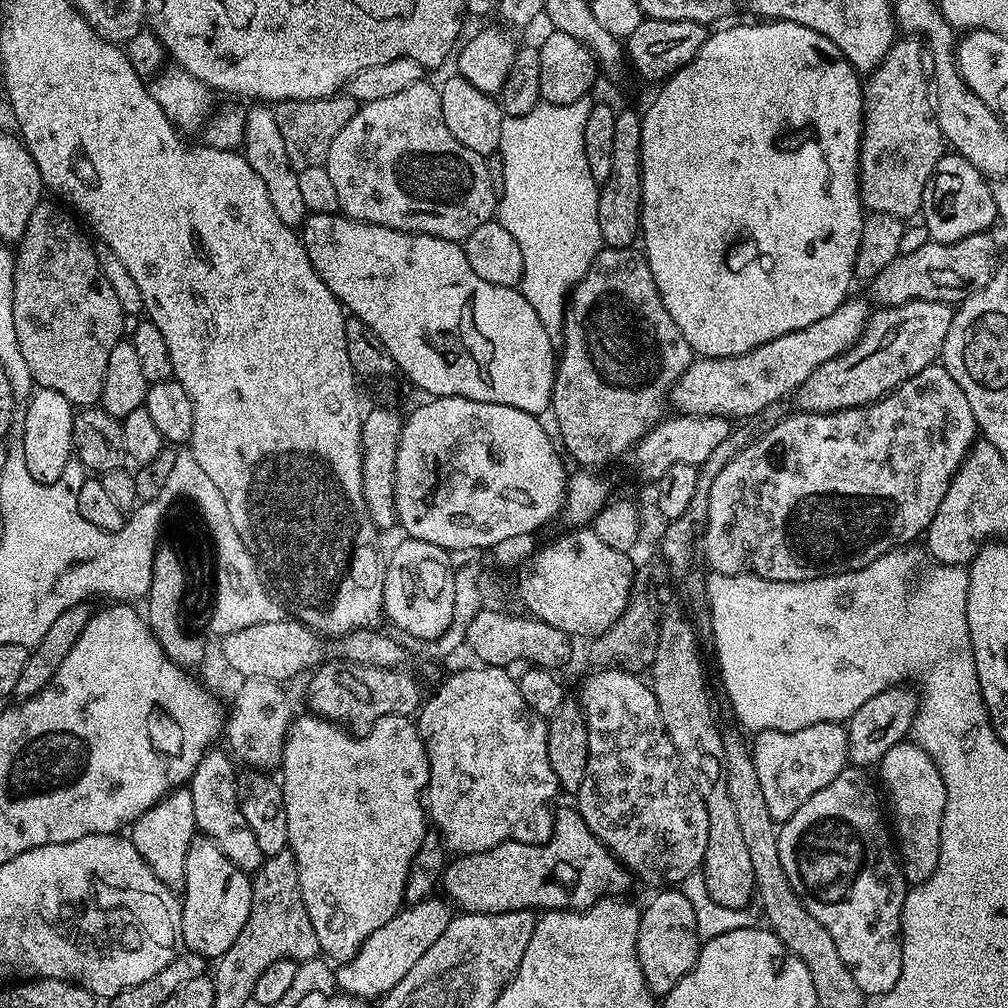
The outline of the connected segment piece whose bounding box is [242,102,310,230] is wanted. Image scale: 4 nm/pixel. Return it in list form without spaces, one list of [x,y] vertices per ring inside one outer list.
[[[256,102],[251,107],[252,109],[244,112],[245,132],[242,155],[246,158],[246,162],[250,162],[254,174],[262,178],[262,183],[266,186],[266,194],[270,198],[270,203],[274,205],[278,219],[294,230],[299,229],[310,213],[298,187],[298,172],[290,166],[290,158],[286,158],[286,145],[282,139],[282,130],[278,130],[278,118],[267,103]]]

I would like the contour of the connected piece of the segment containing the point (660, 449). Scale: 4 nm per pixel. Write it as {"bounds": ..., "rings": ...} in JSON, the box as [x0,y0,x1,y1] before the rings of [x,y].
{"bounds":[631,414,730,482],"rings":[[[672,414],[652,427],[646,435],[631,449],[632,468],[640,480],[655,482],[670,470],[670,466],[679,464],[695,464],[699,466],[706,462],[710,450],[726,438],[730,424],[722,416],[685,416],[683,414]]]}

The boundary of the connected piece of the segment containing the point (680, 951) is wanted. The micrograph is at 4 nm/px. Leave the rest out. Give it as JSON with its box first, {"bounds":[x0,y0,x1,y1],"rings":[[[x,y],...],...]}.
{"bounds":[638,890,702,998],"rings":[[[672,890],[657,891],[660,893],[648,905],[643,905],[640,913],[640,925],[638,926],[638,962],[642,966],[646,986],[651,990],[652,995],[657,998],[667,996],[670,990],[674,990],[674,986],[678,986],[678,982],[696,964],[696,959],[702,947],[701,938],[696,932],[694,906],[690,906],[690,898],[686,898],[683,890],[668,891]]]}

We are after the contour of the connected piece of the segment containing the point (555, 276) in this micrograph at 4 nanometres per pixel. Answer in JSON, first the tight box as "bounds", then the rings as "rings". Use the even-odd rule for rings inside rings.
{"bounds":[498,95,602,346],"rings":[[[586,95],[578,102],[570,102],[569,104],[541,102],[536,105],[534,110],[530,110],[530,114],[505,116],[502,122],[501,144],[498,153],[504,163],[504,186],[498,196],[498,219],[502,226],[506,226],[506,230],[510,230],[514,242],[518,242],[518,250],[522,250],[522,278],[518,290],[524,295],[526,302],[530,302],[530,306],[534,306],[534,314],[538,314],[538,322],[542,322],[542,326],[546,326],[546,334],[550,334],[550,342],[554,346],[559,345],[560,341],[564,339],[564,309],[568,306],[571,290],[583,278],[586,270],[590,270],[590,262],[598,255],[602,247],[600,231],[598,230],[600,190],[594,182],[594,174],[590,174],[590,165],[586,163],[586,150],[582,142],[582,134],[586,131],[586,118],[590,115],[593,103],[591,95]]]}

